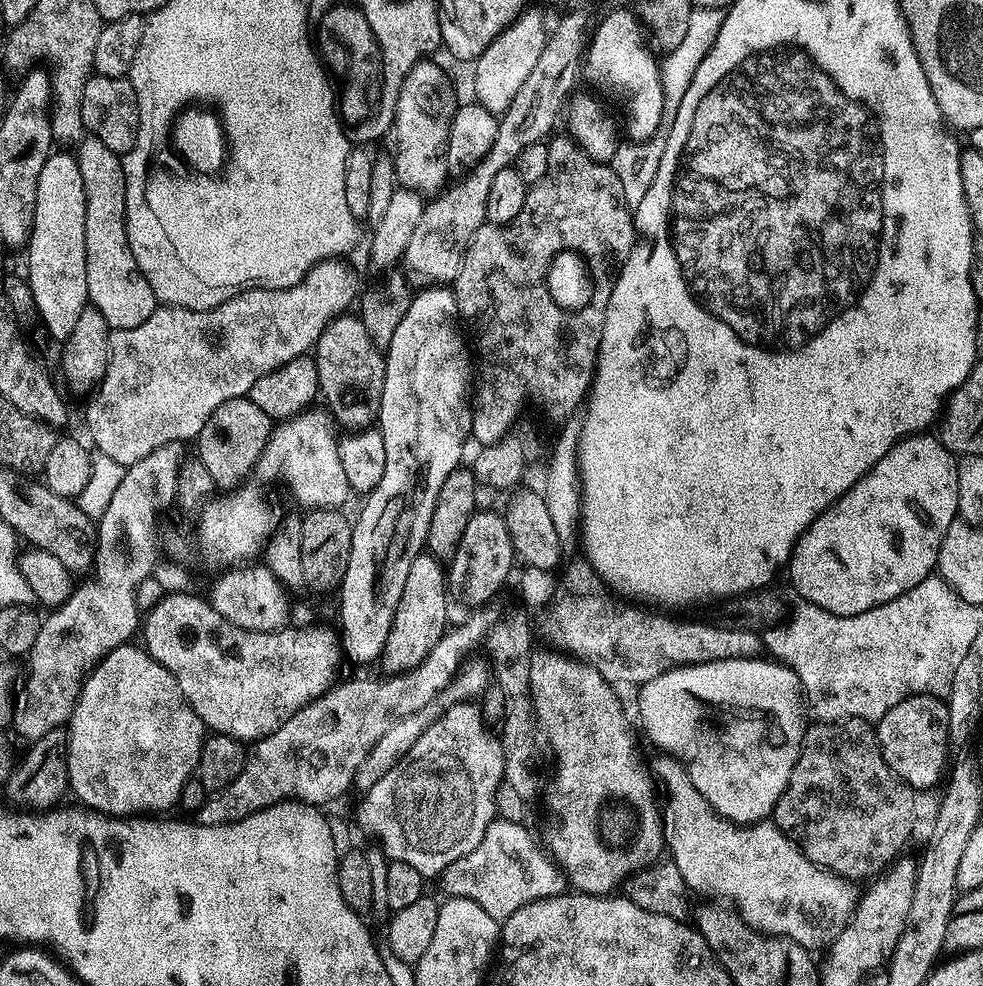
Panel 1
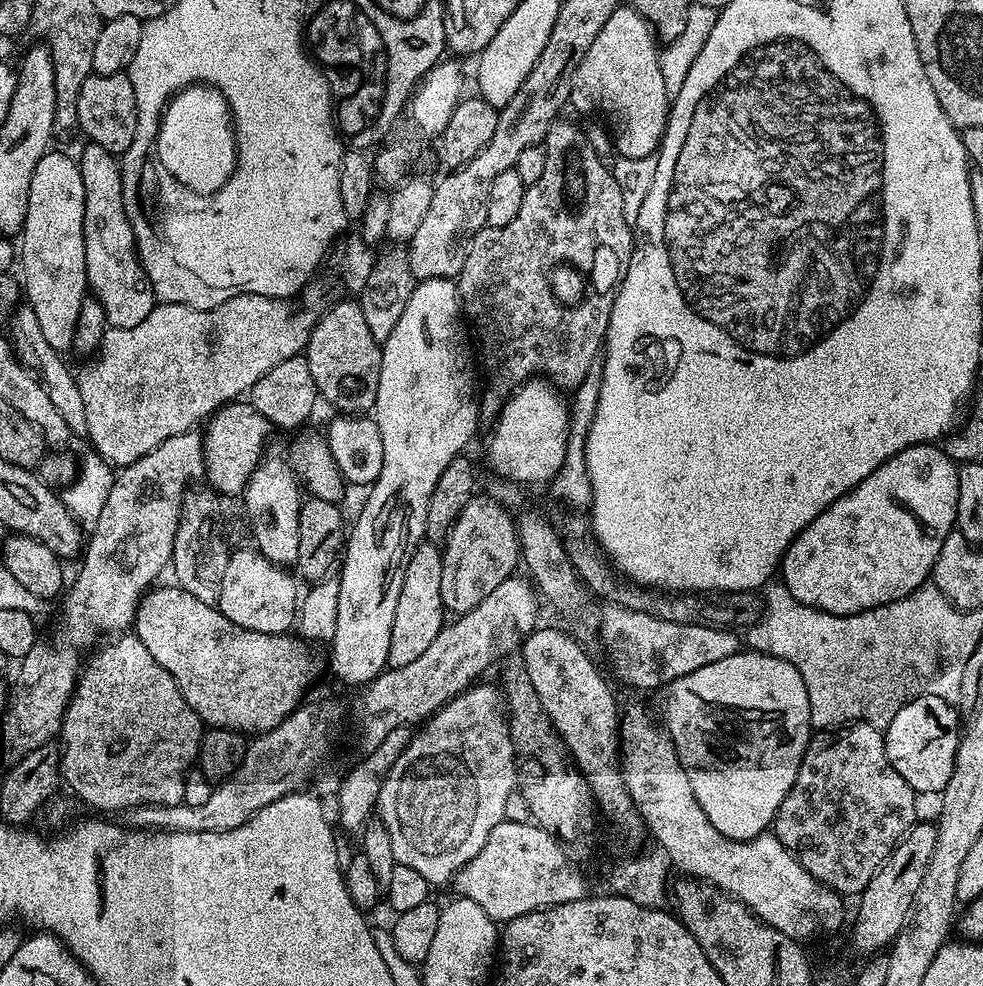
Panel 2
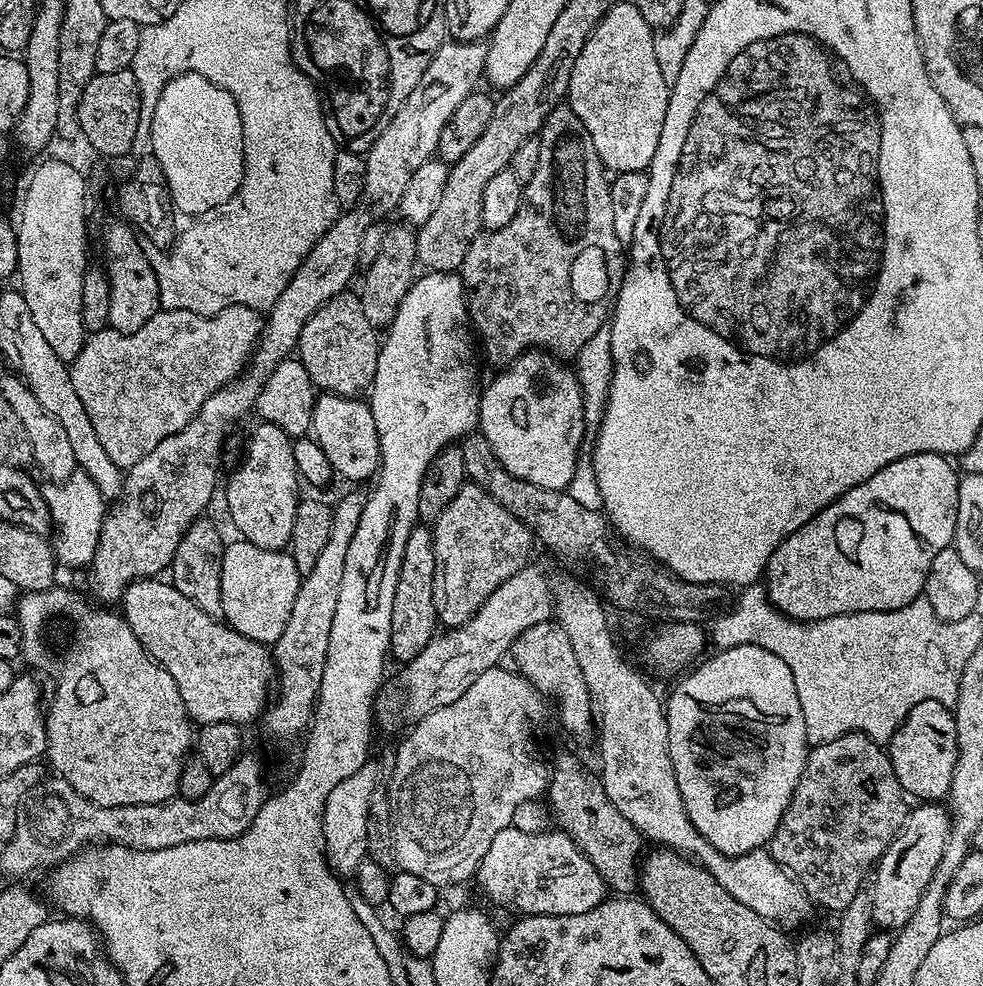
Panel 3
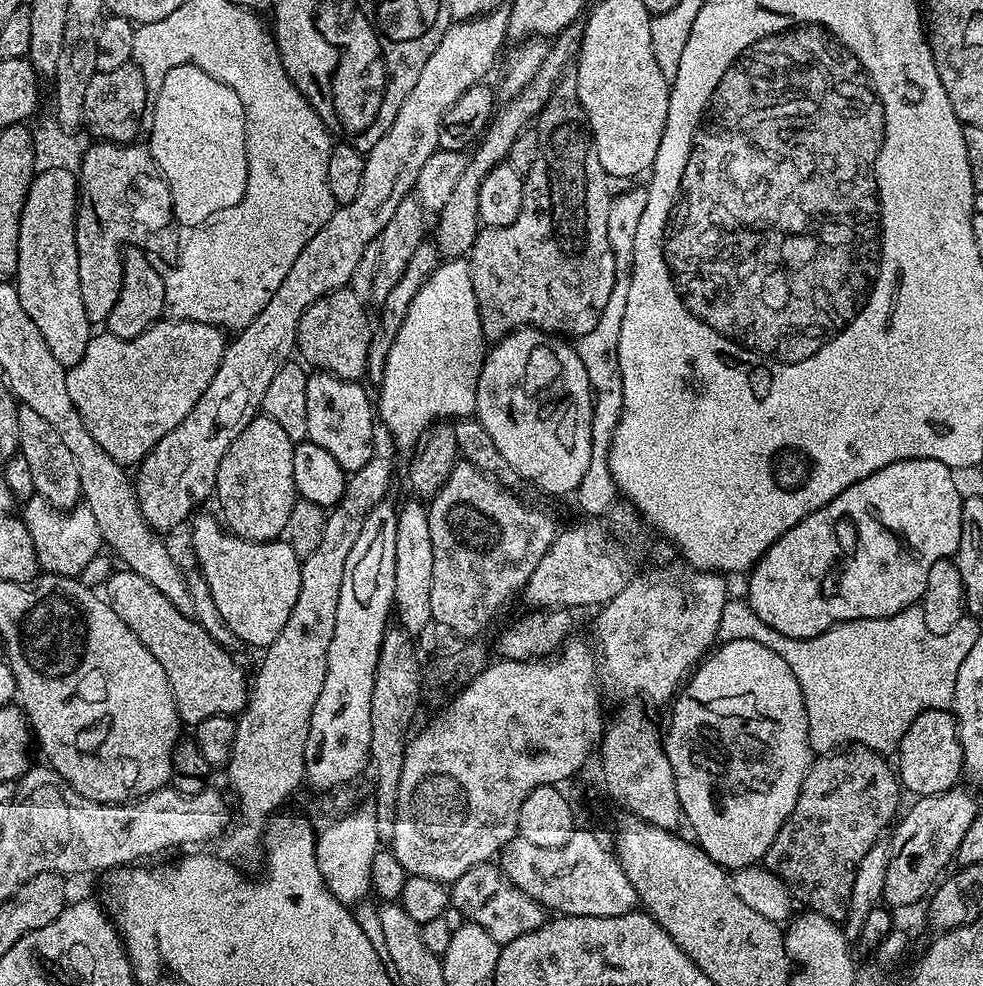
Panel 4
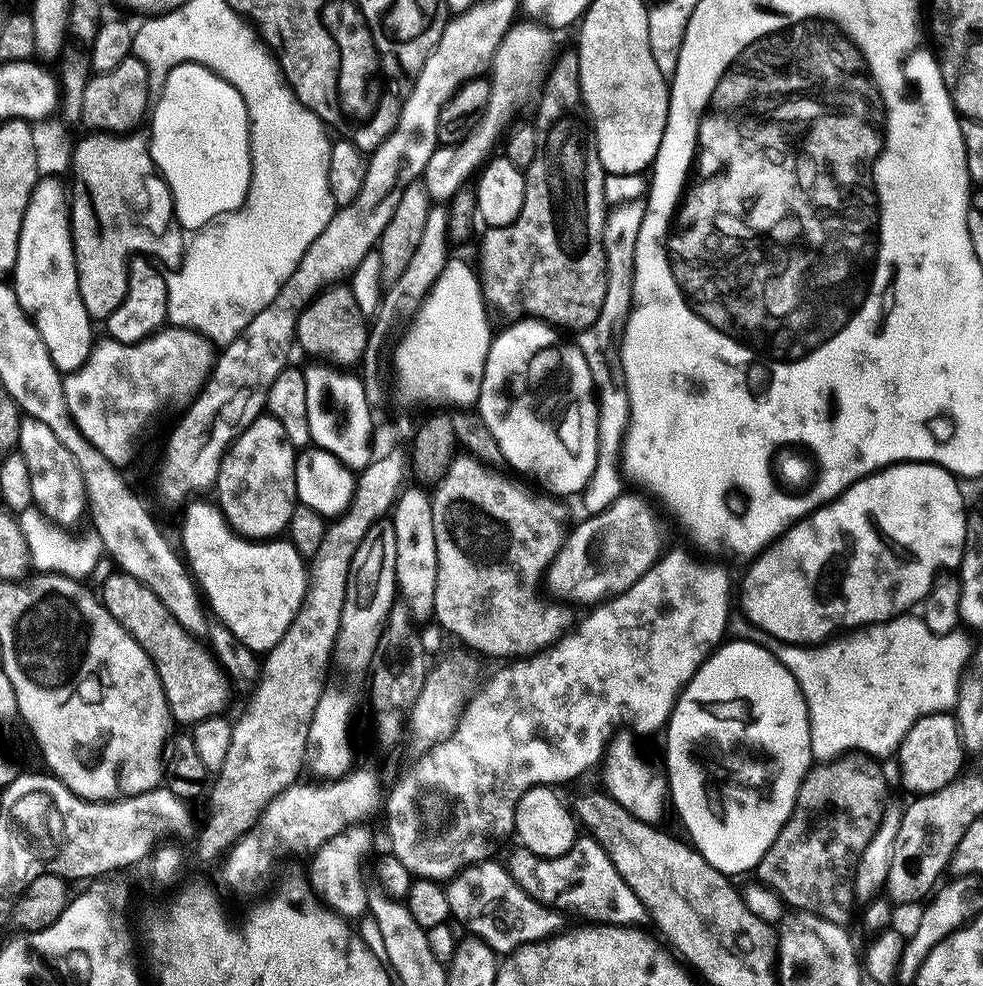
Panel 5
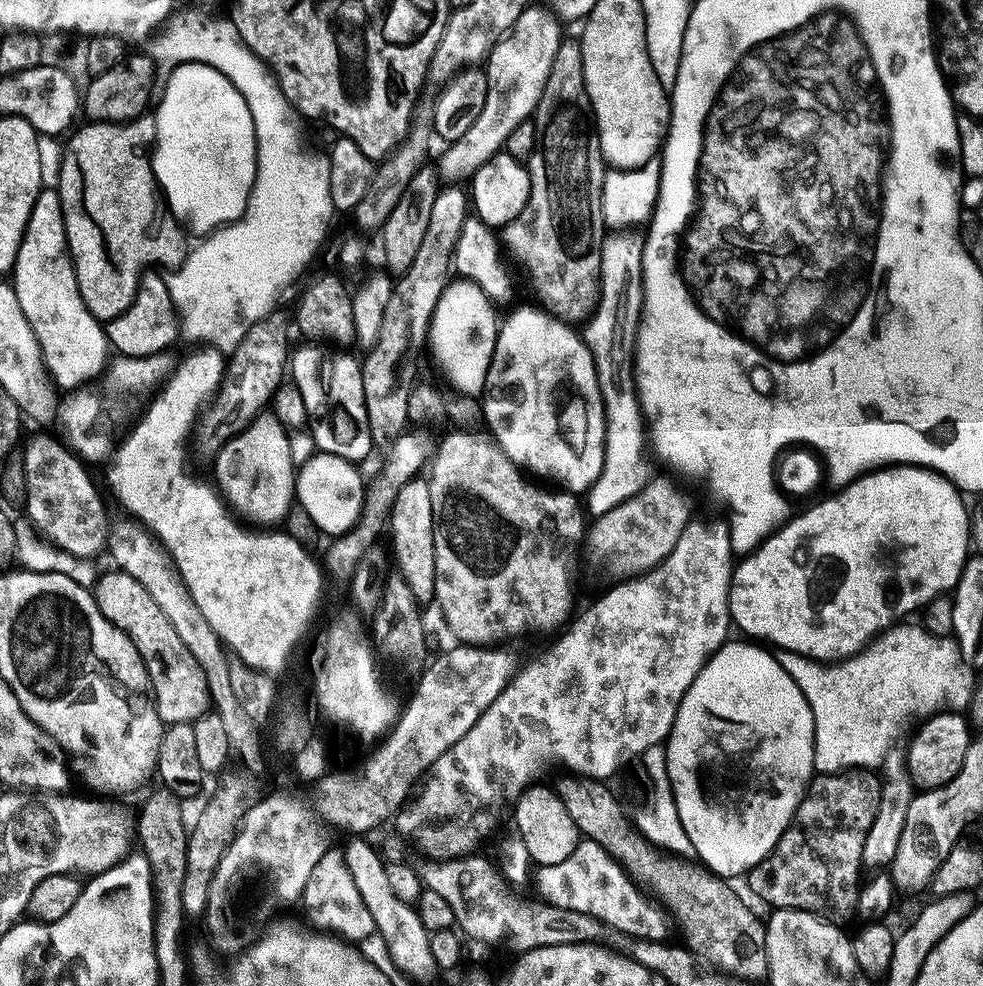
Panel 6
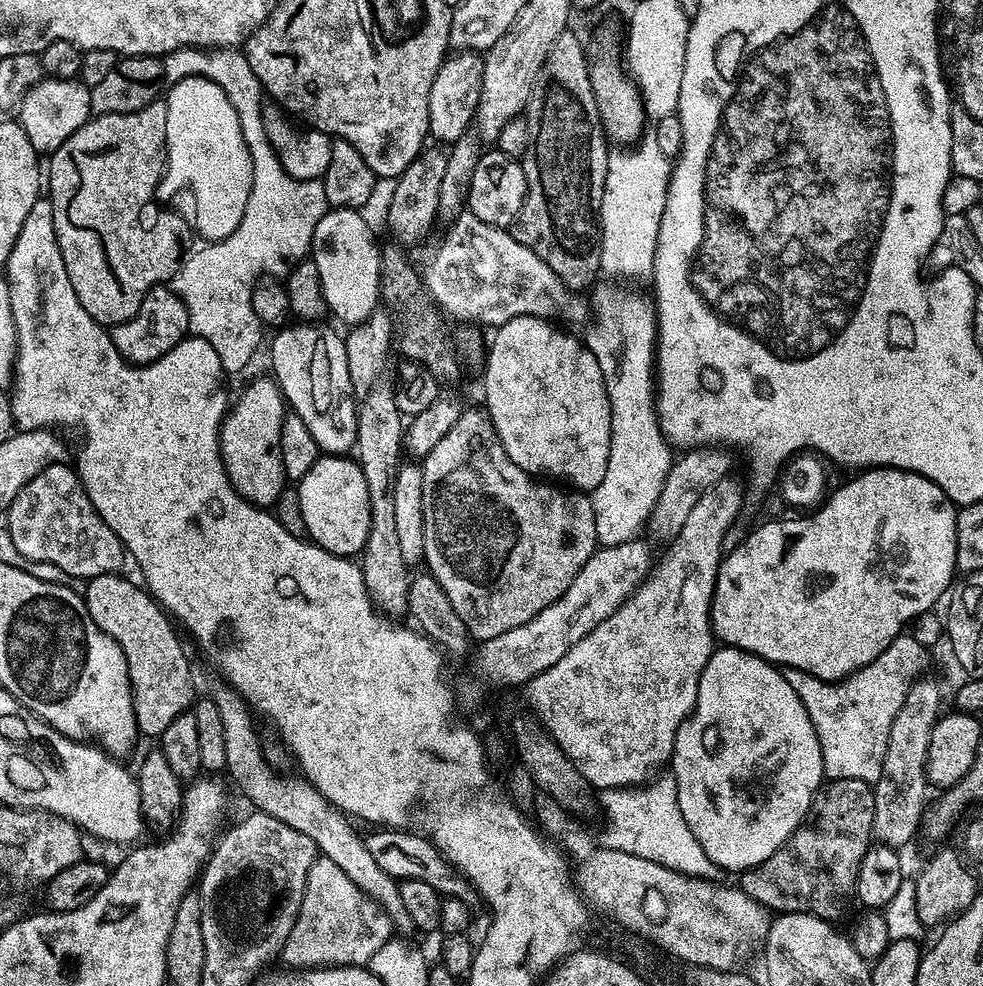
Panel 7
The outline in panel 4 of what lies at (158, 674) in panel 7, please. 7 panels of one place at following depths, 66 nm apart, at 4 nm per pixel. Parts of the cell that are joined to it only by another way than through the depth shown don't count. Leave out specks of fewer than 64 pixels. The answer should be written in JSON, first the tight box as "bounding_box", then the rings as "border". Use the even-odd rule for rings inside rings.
{"bounding_box":[106,570,249,726],"border":[[[131,570],[123,571],[116,572],[109,578],[106,599],[112,605],[114,614],[118,614],[122,622],[126,622],[126,626],[136,635],[138,642],[142,642],[142,646],[146,646],[146,650],[150,650],[150,654],[158,658],[162,670],[166,670],[166,678],[170,682],[170,690],[181,721],[185,725],[195,726],[206,718],[235,717],[243,712],[244,705],[248,703],[249,693],[246,691],[246,684],[244,688],[243,670],[232,661],[233,653],[216,642],[191,615],[178,611],[174,602],[170,602],[170,598],[162,594],[162,590],[150,586],[150,582],[142,578],[142,574]]]}

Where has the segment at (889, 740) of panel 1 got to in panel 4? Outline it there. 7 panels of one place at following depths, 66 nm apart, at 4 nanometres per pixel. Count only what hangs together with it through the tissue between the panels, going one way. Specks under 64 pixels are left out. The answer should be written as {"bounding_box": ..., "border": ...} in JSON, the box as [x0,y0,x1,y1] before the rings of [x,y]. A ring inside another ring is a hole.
{"bounding_box":[898,708,964,797],"border":[[[931,708],[918,718],[906,730],[906,734],[901,738],[898,745],[900,752],[900,768],[898,764],[898,779],[905,793],[913,792],[913,797],[933,796],[949,792],[950,789],[957,787],[961,783],[964,771],[964,751],[960,745],[960,735],[956,732],[956,722],[951,711],[942,708]]]}

